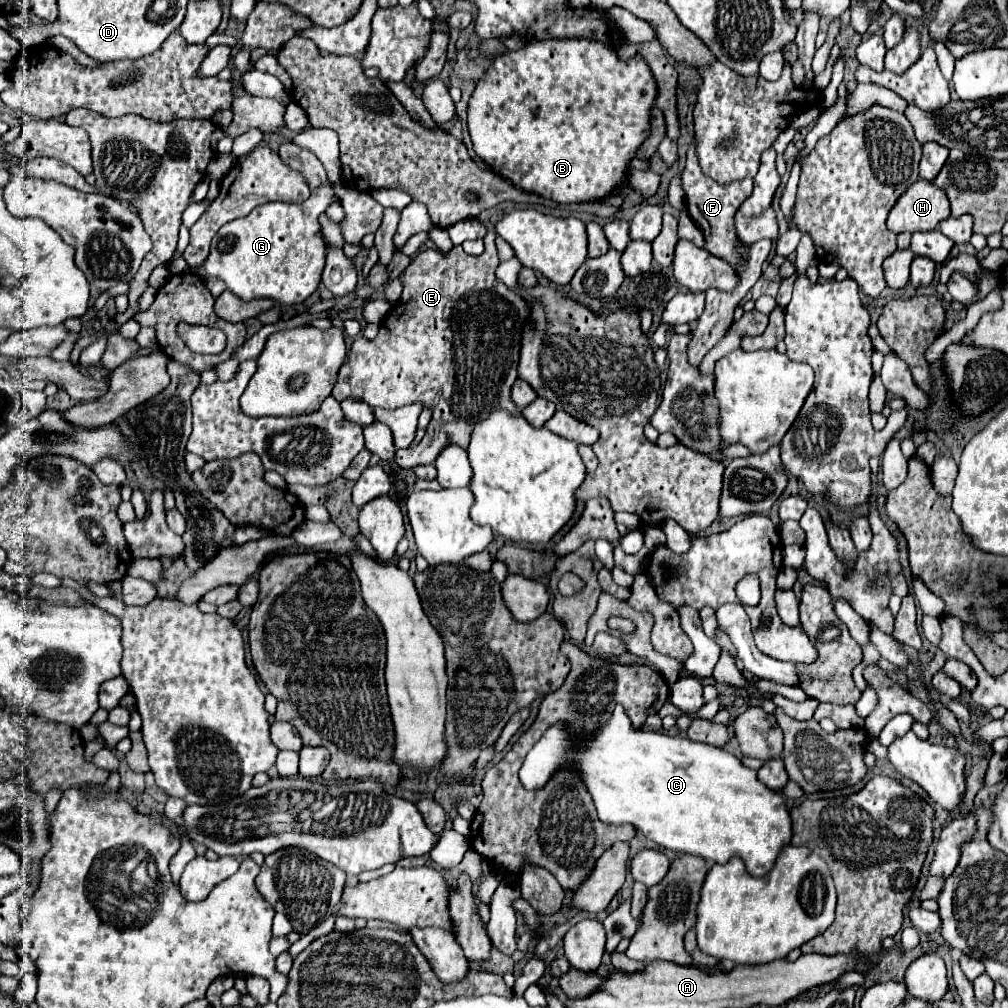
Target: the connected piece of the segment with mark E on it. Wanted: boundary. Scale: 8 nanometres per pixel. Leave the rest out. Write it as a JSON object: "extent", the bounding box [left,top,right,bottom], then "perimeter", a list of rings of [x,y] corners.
{"extent":[331,231,529,469],"perimeter":[[[489,231],[483,241],[485,251],[479,257],[467,255],[461,245],[453,247],[445,257],[441,257],[441,253],[435,249],[419,251],[419,255],[401,275],[403,295],[383,319],[379,335],[373,341],[359,337],[349,351],[347,363],[341,365],[337,385],[331,393],[337,401],[353,397],[357,401],[365,401],[371,407],[383,409],[396,409],[419,401],[433,411],[425,439],[409,449],[395,453],[395,463],[401,469],[415,469],[419,465],[433,463],[437,453],[441,453],[447,443],[457,443],[465,449],[465,445],[469,445],[473,413],[475,421],[483,421],[489,411],[499,407],[509,413],[517,413],[517,407],[511,401],[511,385],[517,379],[521,329],[525,325],[529,307],[495,277],[495,269],[499,265],[495,231]]]}

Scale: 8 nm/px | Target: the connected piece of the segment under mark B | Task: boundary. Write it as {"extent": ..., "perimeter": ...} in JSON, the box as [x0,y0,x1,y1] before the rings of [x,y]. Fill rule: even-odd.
{"extent":[467,39,657,203],"perimeter":[[[551,39],[551,41],[535,41],[527,43],[517,51],[509,51],[503,55],[497,55],[491,67],[485,71],[485,75],[475,85],[475,91],[467,105],[467,129],[473,141],[473,149],[479,159],[483,159],[489,169],[515,187],[541,195],[545,199],[557,201],[557,203],[585,203],[595,199],[605,199],[613,195],[621,185],[627,183],[629,163],[637,155],[637,149],[645,143],[645,139],[651,133],[651,109],[657,99],[657,83],[649,69],[649,65],[641,59],[641,55],[635,55],[627,61],[621,61],[613,47],[607,47],[593,39]]]}

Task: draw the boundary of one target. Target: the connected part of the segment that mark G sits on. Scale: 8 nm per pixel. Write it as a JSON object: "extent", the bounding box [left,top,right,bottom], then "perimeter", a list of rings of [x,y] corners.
{"extent":[201,183,332,305],"perimeter":[[[325,183],[313,193],[306,201],[295,203],[265,203],[253,209],[247,217],[235,219],[223,225],[211,243],[211,255],[207,257],[201,275],[213,275],[243,301],[251,299],[273,299],[281,305],[297,305],[303,303],[321,283],[321,269],[325,265],[325,243],[321,237],[321,227],[317,217],[323,214],[332,202],[332,190]]]}

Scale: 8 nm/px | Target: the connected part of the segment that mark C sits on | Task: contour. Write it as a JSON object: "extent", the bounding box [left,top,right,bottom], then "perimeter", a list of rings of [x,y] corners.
{"extent":[519,705,791,877],"perimeter":[[[621,705],[615,707],[611,719],[595,735],[583,741],[575,739],[563,721],[549,727],[527,753],[523,767],[519,769],[519,781],[525,789],[543,789],[561,769],[573,769],[579,773],[603,823],[629,823],[647,839],[677,853],[689,853],[713,863],[727,863],[733,855],[741,855],[747,871],[761,877],[769,873],[781,847],[791,843],[791,817],[785,801],[757,779],[757,771],[741,765],[735,755],[721,747],[701,745],[687,737],[669,737],[655,731],[633,729],[631,719]]]}

